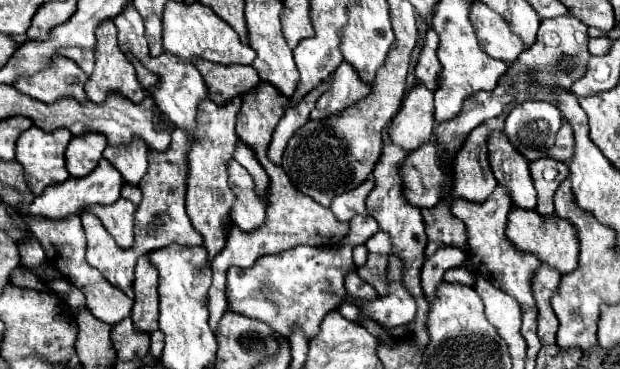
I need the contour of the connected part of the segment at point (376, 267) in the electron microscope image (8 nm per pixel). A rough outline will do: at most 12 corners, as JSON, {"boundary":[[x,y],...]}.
{"boundary":[[370,254],[358,276],[384,296],[388,292],[384,254]]}

